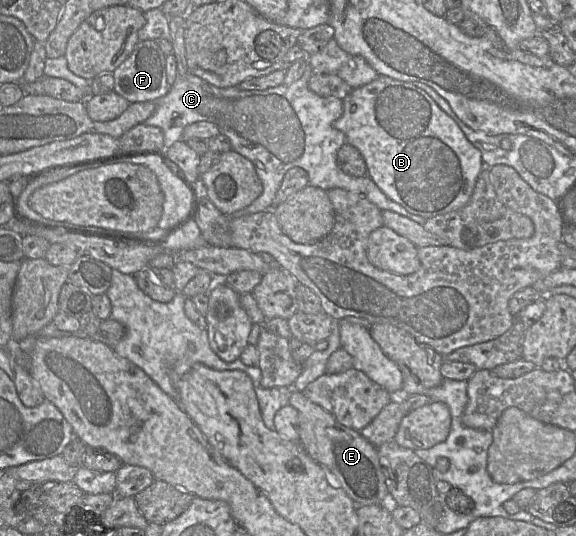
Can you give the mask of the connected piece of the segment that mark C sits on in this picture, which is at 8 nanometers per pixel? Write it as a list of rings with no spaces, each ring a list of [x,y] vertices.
[[[308,64],[302,76],[290,85],[281,84],[265,90],[241,90],[237,86],[216,87],[192,73],[178,74],[169,92],[154,100],[157,101],[157,108],[144,124],[163,131],[164,148],[167,149],[182,139],[187,125],[199,121],[211,122],[230,139],[232,150],[252,161],[263,186],[262,193],[245,209],[230,215],[231,218],[271,210],[286,172],[300,167],[307,171],[310,186],[324,190],[343,188],[364,194],[379,209],[393,211],[423,225],[429,218],[412,214],[388,198],[368,175],[350,176],[339,168],[337,153],[346,143],[346,135],[334,128],[333,122],[343,114],[343,100],[322,97],[311,91],[308,84],[313,75]]]

